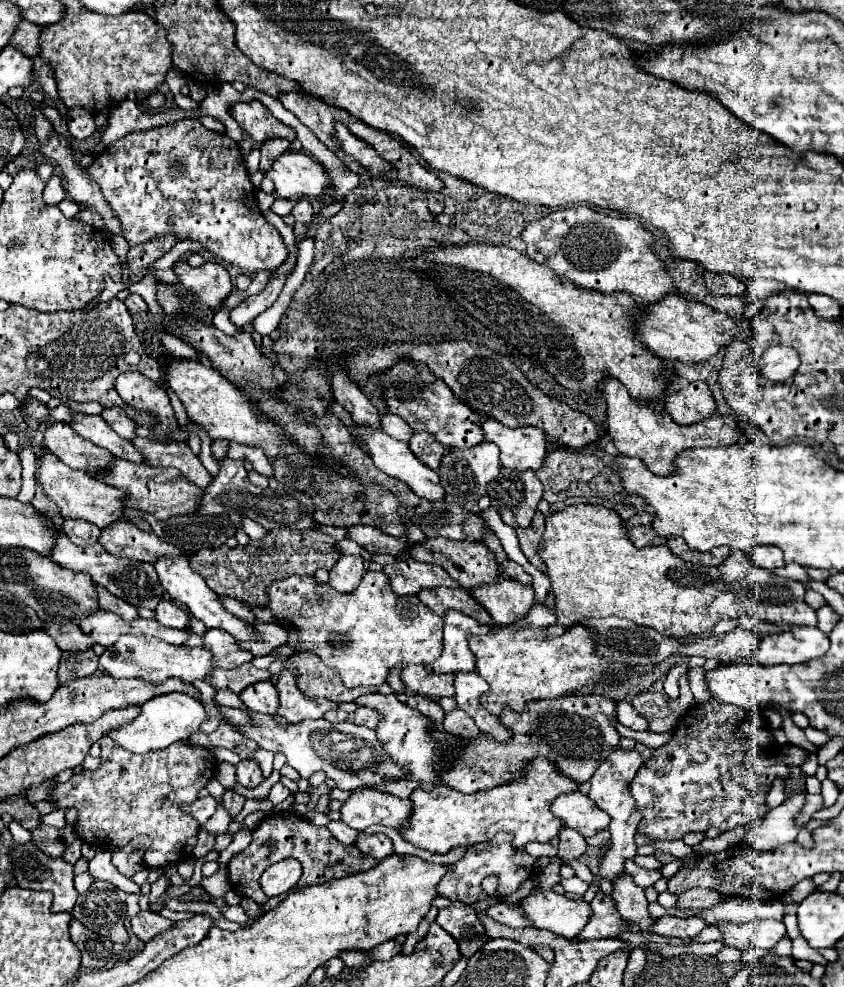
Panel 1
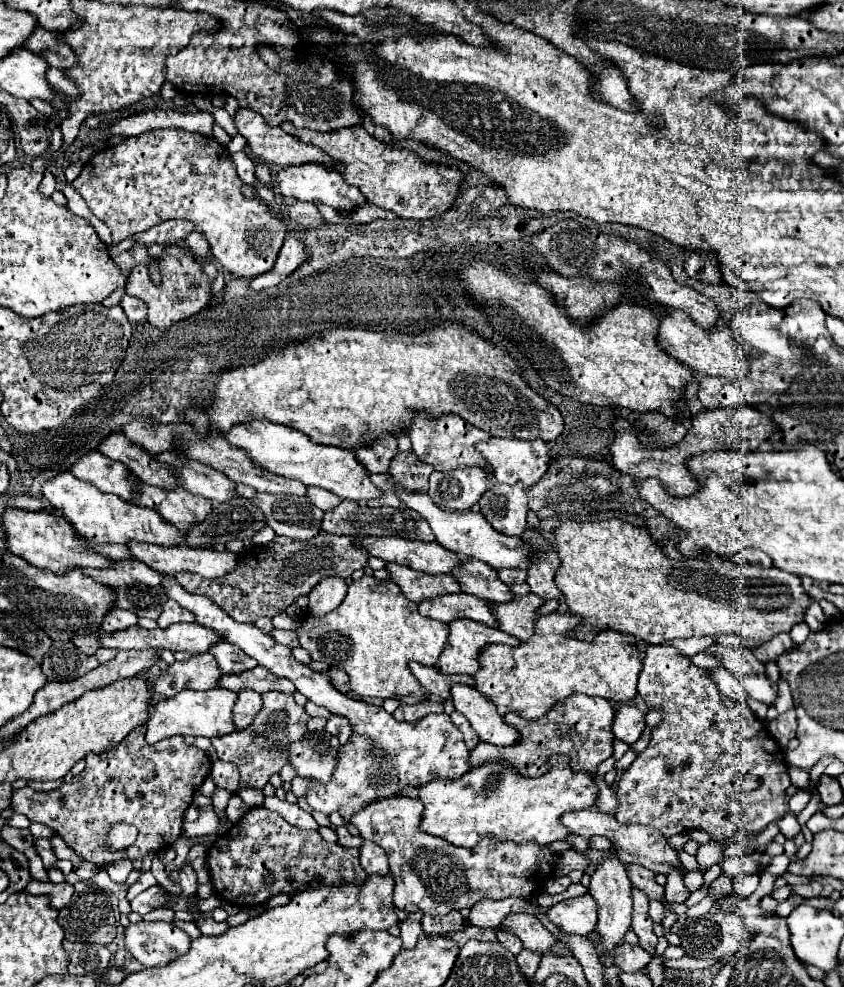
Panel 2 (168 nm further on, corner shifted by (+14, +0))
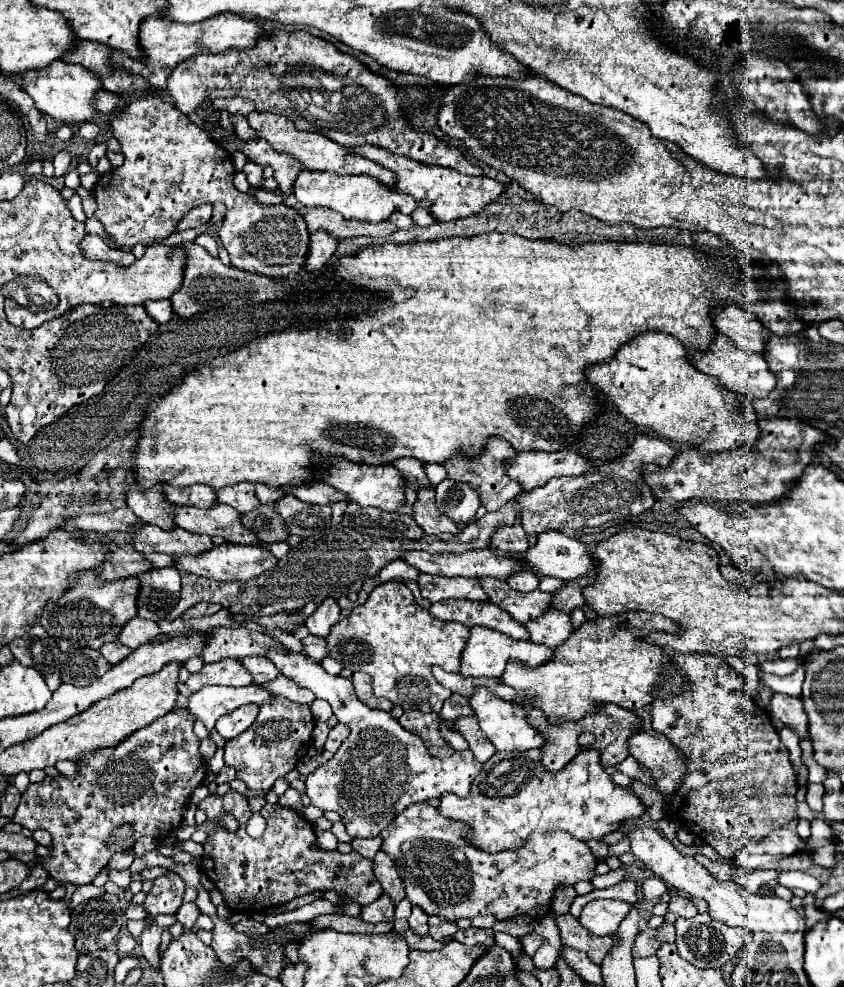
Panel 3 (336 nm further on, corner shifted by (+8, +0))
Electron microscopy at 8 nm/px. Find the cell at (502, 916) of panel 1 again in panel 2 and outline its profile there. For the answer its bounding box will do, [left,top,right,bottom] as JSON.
[500,914,558,956]

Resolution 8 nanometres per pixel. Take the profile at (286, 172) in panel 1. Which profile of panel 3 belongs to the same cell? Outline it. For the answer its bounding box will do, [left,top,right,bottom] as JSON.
[294,170,428,222]

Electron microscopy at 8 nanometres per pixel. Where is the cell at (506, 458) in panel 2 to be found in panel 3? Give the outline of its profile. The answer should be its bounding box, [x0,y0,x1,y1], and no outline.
[504,450,590,492]

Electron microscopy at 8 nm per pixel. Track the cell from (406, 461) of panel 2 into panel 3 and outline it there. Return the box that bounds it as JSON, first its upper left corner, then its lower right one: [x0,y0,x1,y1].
[412,486,458,534]

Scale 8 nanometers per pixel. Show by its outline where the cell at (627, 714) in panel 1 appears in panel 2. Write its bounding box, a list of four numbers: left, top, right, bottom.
[614,704,646,746]

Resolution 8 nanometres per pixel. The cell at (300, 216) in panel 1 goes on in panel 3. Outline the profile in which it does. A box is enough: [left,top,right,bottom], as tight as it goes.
[304,208,396,238]

